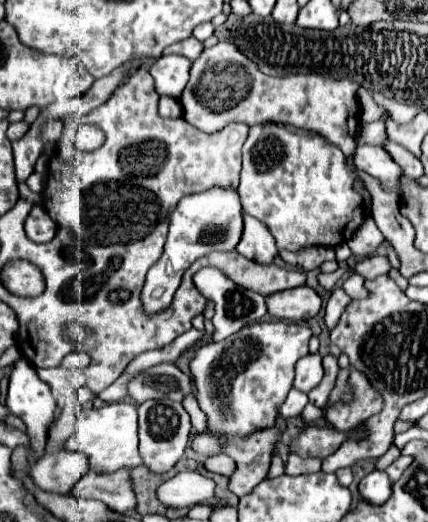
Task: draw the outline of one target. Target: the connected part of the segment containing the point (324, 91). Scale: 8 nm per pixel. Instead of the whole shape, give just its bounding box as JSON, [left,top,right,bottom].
[181,41,361,157]

